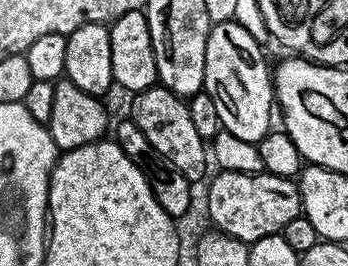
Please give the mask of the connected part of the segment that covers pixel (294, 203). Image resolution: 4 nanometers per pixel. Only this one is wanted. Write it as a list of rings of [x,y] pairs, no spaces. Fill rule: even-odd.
[[[215,172],[206,189],[206,213],[215,230],[240,237],[244,242],[256,242],[270,233],[282,233],[286,224],[303,216],[302,196],[297,184],[289,177],[261,173]]]

